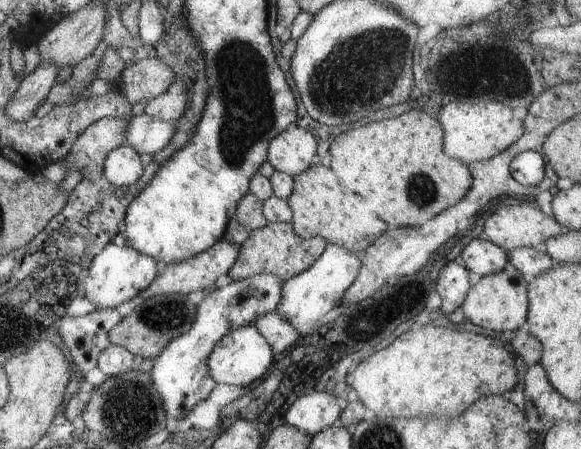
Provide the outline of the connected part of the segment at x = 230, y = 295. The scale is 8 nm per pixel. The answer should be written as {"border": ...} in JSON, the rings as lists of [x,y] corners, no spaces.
{"border":[[[263,273],[240,281],[231,281],[227,286],[208,294],[198,308],[192,327],[173,339],[154,360],[151,380],[163,402],[165,413],[173,420],[183,420],[197,404],[206,401],[216,382],[207,366],[211,349],[228,332],[253,325],[263,315],[273,312],[282,299],[282,282],[275,275]]]}

